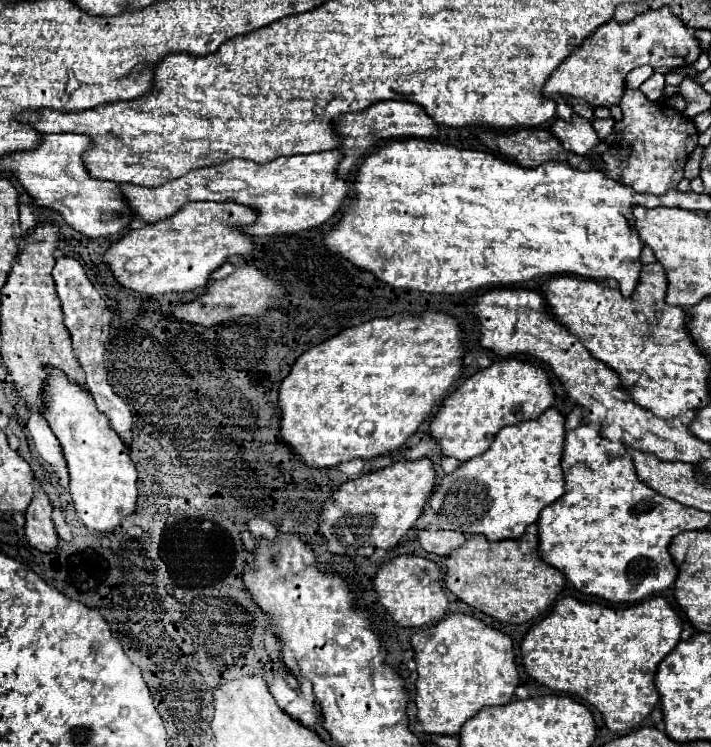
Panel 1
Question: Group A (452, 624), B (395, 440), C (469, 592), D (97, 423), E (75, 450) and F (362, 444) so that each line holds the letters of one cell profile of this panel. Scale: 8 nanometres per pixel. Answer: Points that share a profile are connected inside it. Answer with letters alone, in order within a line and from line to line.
A
B F
C
D E

